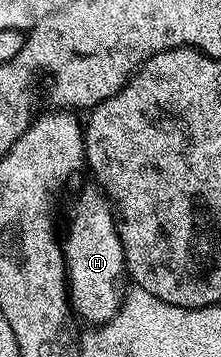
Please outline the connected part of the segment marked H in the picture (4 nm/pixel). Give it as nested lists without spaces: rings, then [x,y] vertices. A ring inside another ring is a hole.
[[[93,188],[84,190],[74,205],[70,226],[64,229],[62,253],[66,256],[66,275],[73,312],[97,327],[111,321],[122,306],[122,277],[124,281],[128,272],[116,214],[101,188]]]

